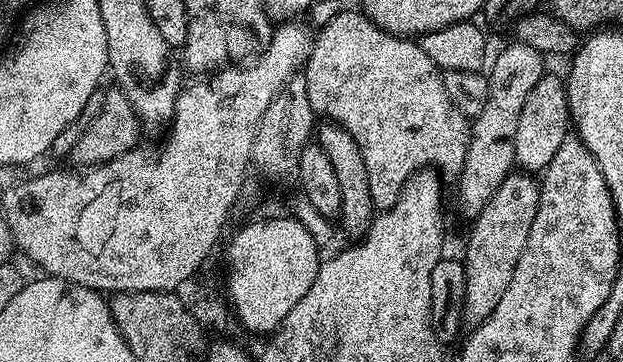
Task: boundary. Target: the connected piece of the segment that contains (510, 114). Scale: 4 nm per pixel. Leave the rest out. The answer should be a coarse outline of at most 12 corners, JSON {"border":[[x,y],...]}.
{"border":[[518,40],[492,57],[457,175],[474,220],[515,161],[521,108],[545,72]]}

